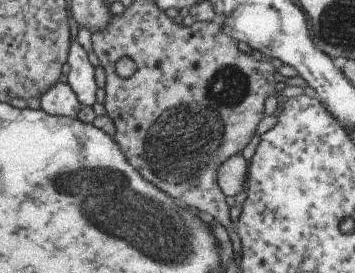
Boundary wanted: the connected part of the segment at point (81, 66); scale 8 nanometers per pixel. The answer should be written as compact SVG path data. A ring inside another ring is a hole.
M70 39L69 44L66 61L70 66L67 74L68 87L75 93L82 106L91 106L96 103L94 93L96 93L97 88L94 84L93 67L86 58L87 53L76 40Z

